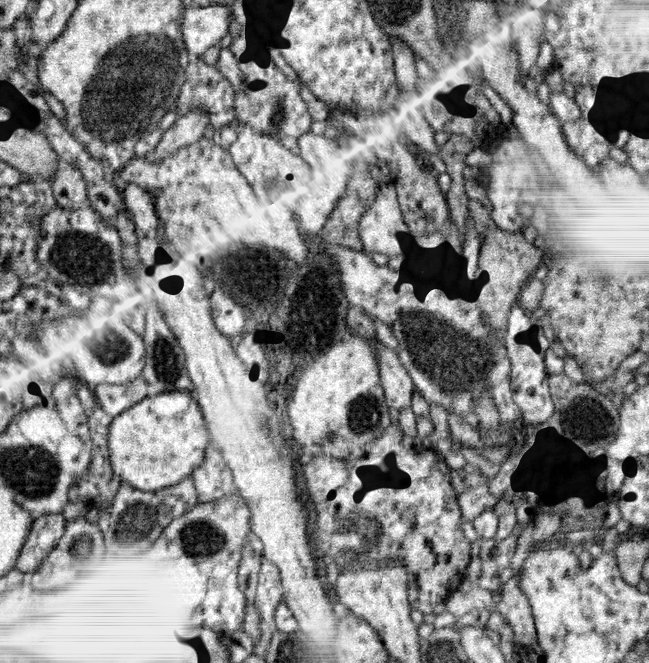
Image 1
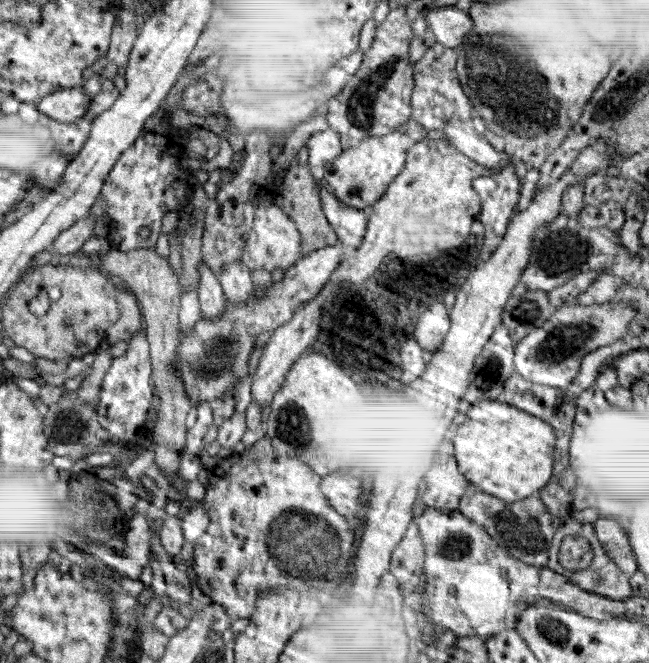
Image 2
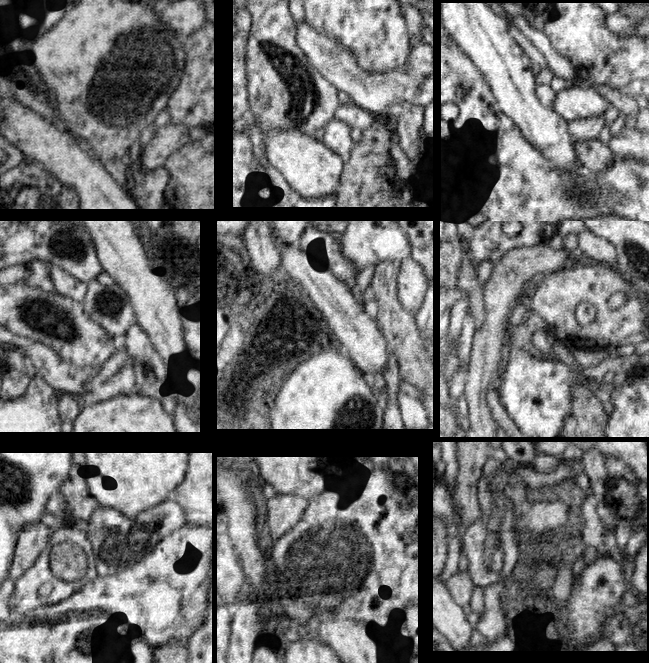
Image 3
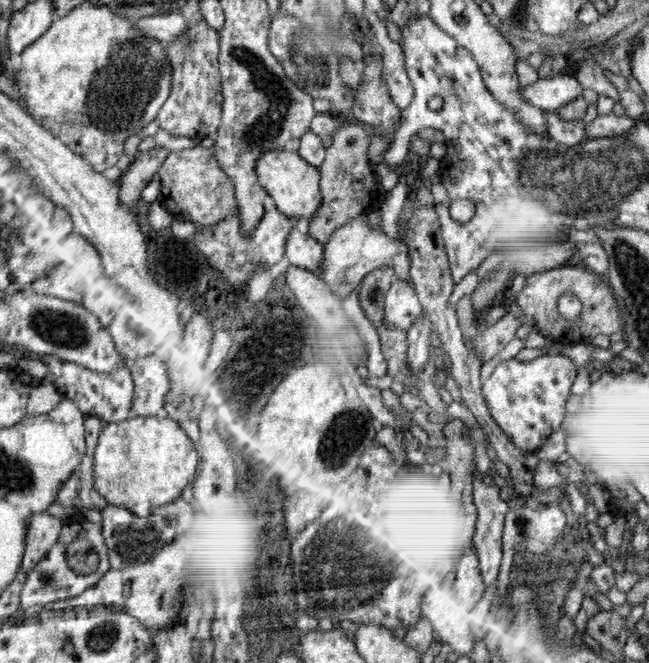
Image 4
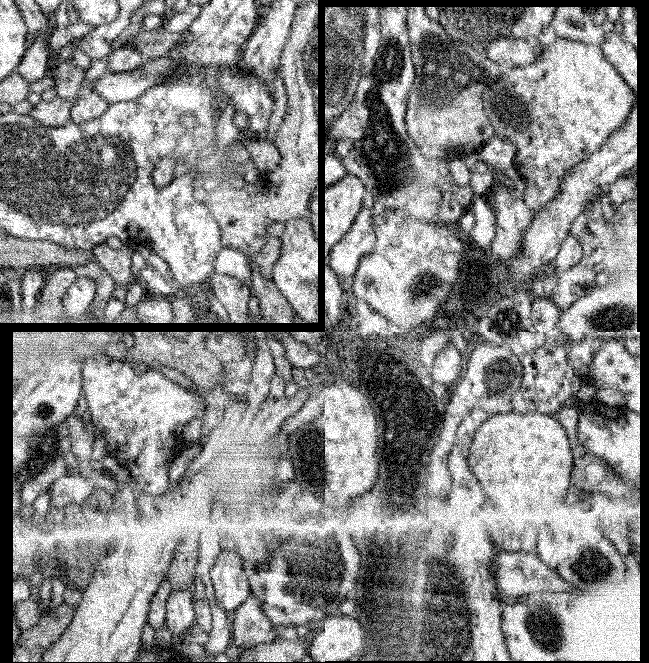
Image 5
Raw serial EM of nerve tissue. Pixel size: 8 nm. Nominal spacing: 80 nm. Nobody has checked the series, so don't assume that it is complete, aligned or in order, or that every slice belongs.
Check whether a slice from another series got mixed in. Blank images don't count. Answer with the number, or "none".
none

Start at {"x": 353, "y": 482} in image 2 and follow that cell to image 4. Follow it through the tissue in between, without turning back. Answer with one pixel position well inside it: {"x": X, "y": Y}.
{"x": 302, "y": 509}

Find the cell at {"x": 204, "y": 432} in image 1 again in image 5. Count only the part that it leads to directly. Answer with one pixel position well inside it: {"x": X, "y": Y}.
{"x": 520, "y": 461}

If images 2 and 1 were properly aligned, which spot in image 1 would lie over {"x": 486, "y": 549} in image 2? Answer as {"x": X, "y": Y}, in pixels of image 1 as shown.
{"x": 171, "y": 543}

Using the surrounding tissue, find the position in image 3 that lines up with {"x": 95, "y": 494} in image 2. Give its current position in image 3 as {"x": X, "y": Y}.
{"x": 551, "y": 482}

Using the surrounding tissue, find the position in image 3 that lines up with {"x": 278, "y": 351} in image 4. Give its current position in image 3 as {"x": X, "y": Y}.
{"x": 286, "y": 345}

